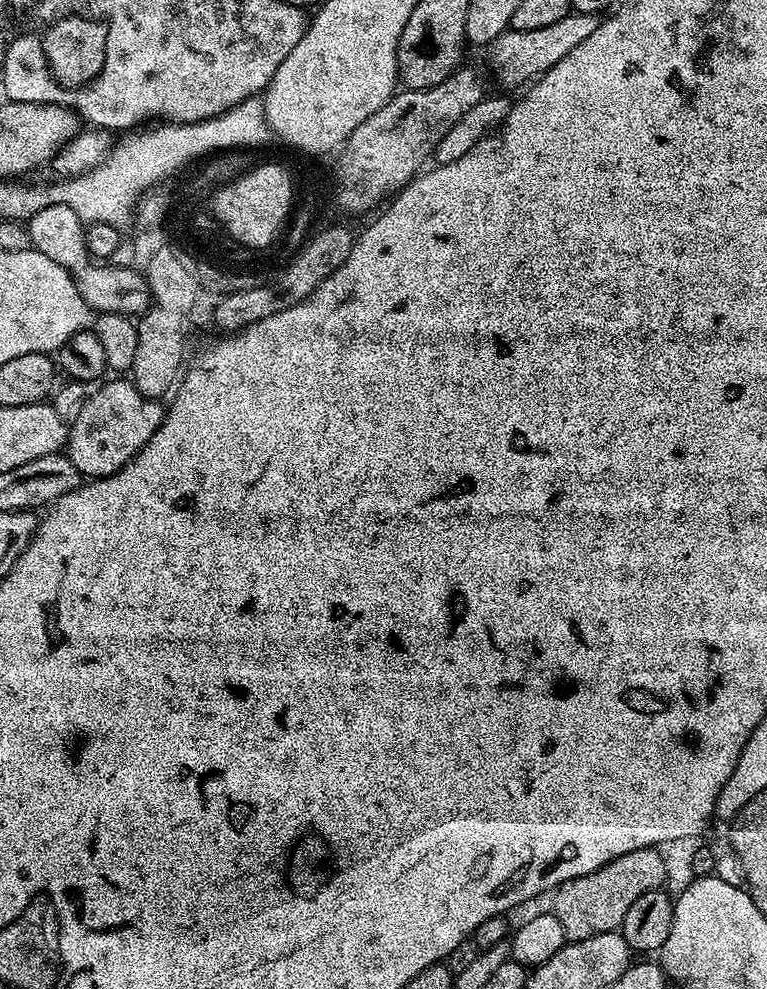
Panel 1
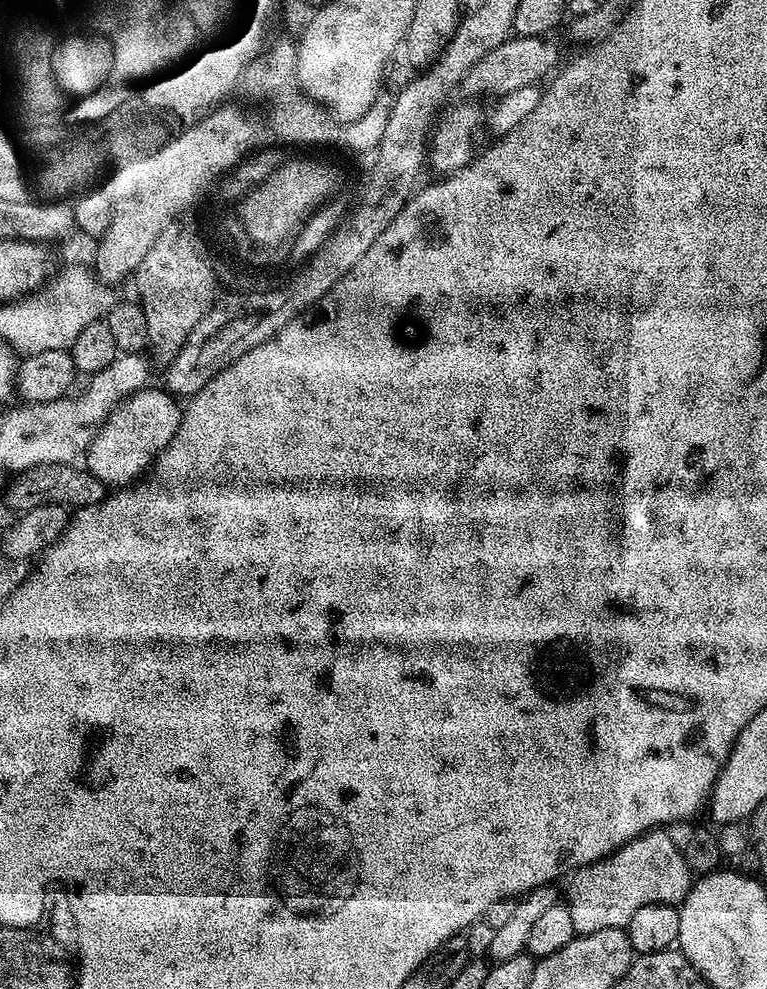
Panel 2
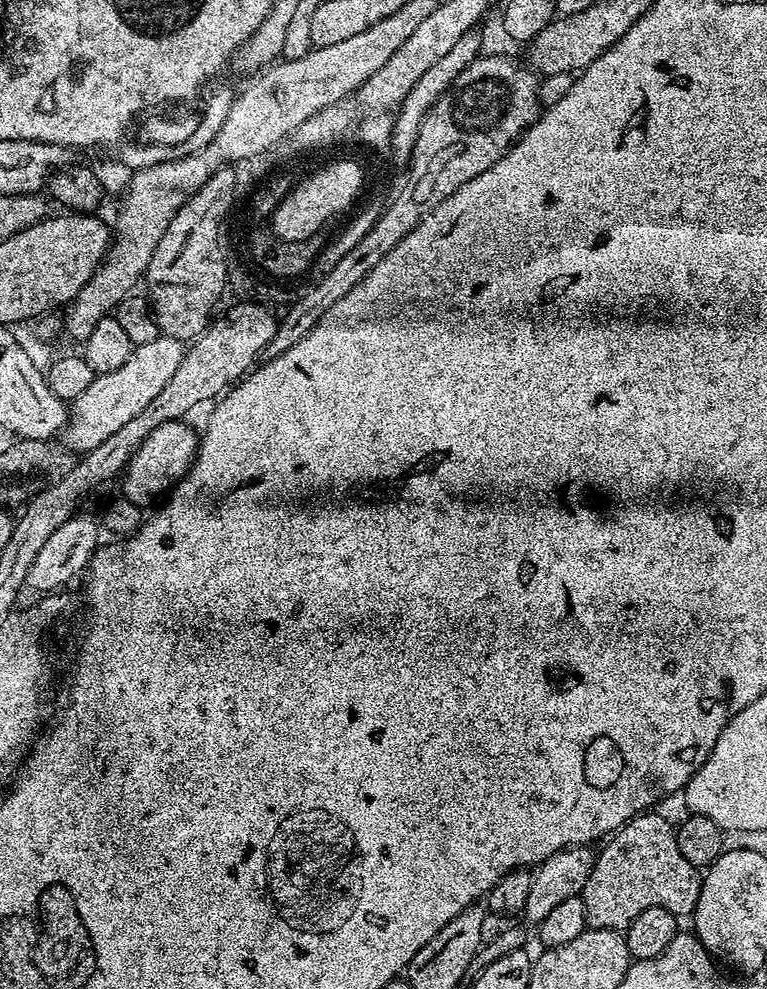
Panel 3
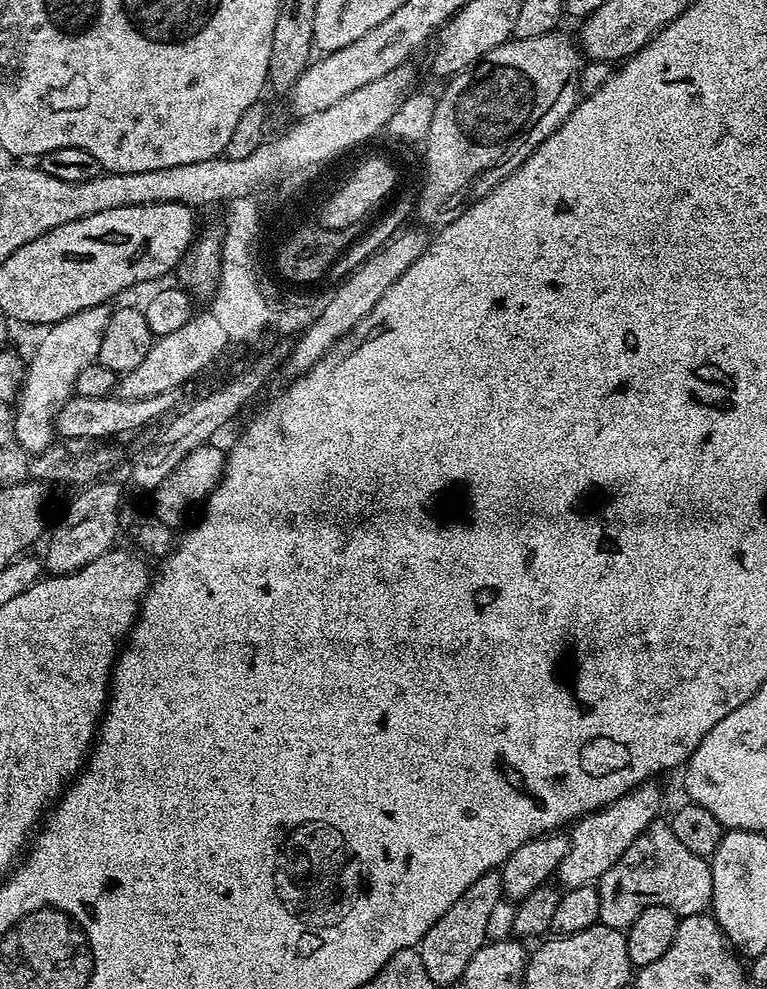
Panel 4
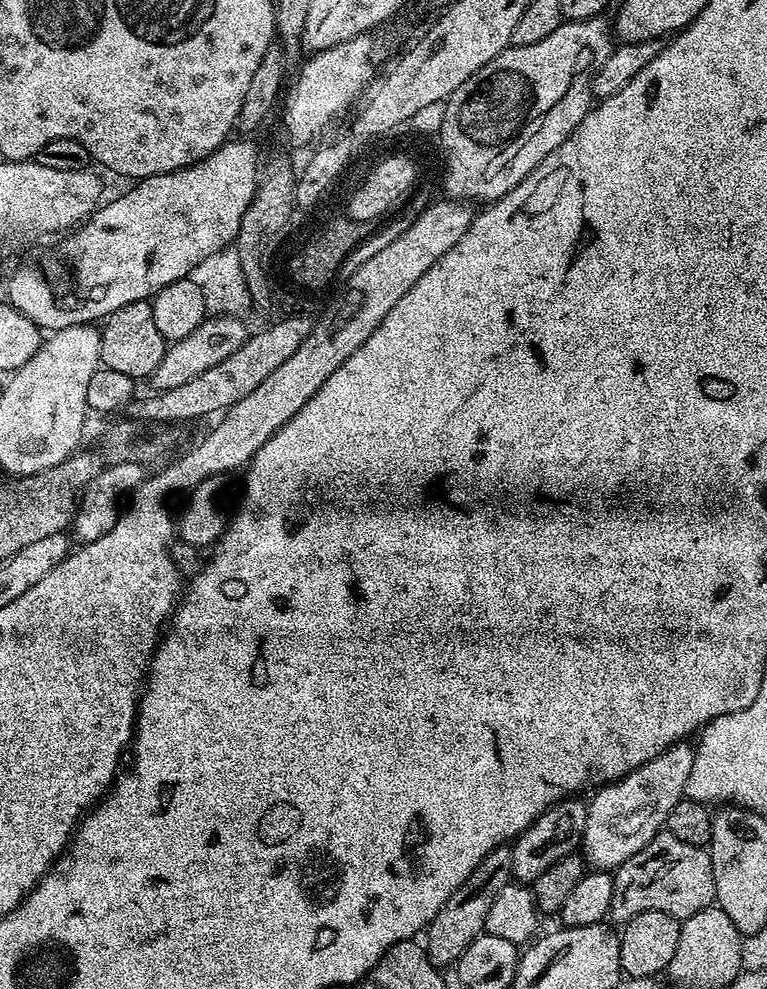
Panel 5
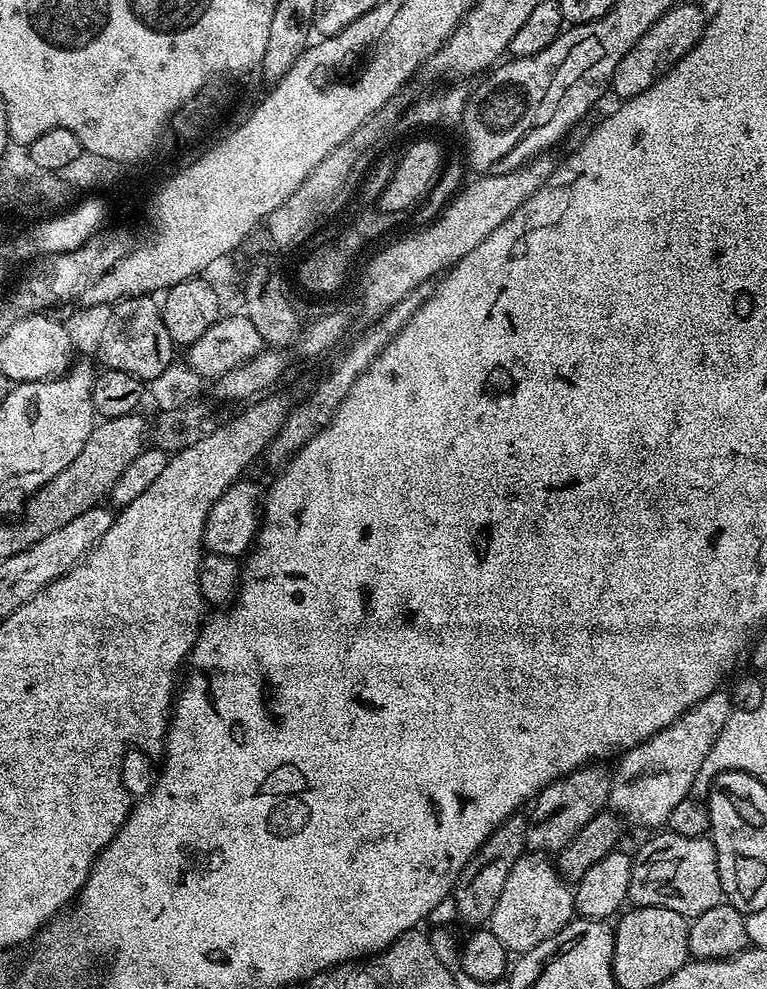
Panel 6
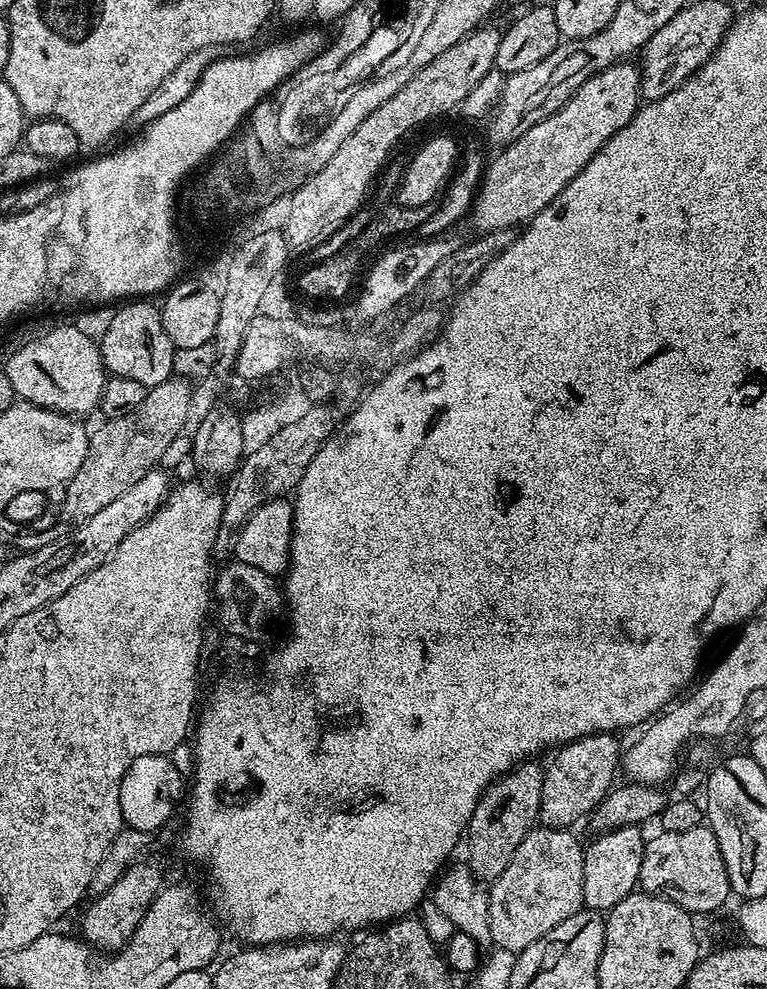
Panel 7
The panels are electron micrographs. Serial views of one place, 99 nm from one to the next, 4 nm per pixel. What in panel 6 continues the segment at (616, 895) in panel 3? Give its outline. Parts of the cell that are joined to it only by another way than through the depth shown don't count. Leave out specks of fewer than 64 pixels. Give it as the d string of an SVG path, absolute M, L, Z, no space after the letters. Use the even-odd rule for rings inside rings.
M660 830L649 836L652 837L632 856L628 900L635 907L658 906L695 918L722 903L724 891L718 878L716 847L707 835L686 838Z

